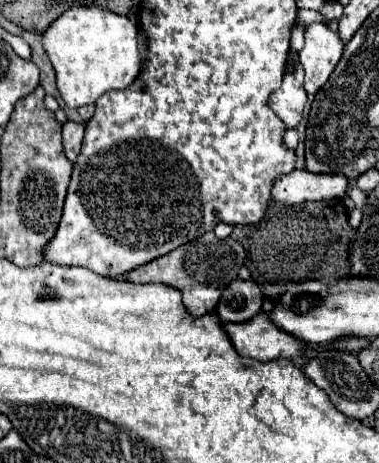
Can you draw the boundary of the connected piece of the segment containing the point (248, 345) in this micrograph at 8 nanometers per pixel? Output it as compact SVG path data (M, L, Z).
M266 313L244 323L224 323L224 329L242 357L272 361L278 357L296 359L306 353L306 343L280 329Z

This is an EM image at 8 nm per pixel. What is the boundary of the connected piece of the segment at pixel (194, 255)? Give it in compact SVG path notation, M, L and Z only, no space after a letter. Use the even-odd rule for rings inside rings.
M210 231L200 239L194 239L170 251L168 255L142 265L142 269L134 269L134 273L128 273L126 279L134 283L164 283L180 289L186 311L194 317L200 317L218 305L218 299L226 289L226 285L238 279L238 271L240 267L244 267L244 261L246 261L246 251L238 241L234 241L232 237L218 239Z

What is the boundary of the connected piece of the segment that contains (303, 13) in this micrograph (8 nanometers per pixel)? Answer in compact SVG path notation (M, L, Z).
M300 9L300 11L298 11L298 23L300 23L300 25L308 27L310 23L316 23L316 21L326 23L326 25L330 27L330 25L334 25L338 19L326 19L322 13L318 13L318 11L310 11L310 9Z

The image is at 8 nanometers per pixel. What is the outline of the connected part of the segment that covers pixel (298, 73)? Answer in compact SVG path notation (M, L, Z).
M294 63L286 69L284 83L278 91L274 91L268 99L270 109L284 121L288 129L294 129L306 105L306 89L304 89L304 69L300 63Z

